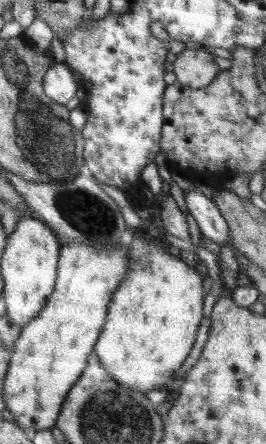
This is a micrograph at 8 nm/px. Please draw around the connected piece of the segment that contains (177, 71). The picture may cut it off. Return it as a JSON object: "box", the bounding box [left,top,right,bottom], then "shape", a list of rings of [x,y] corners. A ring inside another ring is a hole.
{"box":[174,49,221,91],"shape":[[[185,49],[174,61],[174,75],[182,88],[201,91],[213,84],[221,73],[215,64],[216,55],[201,49]]]}

